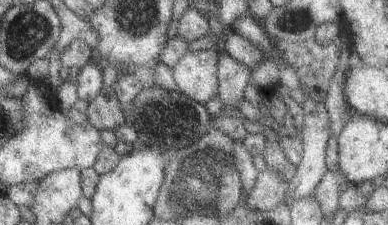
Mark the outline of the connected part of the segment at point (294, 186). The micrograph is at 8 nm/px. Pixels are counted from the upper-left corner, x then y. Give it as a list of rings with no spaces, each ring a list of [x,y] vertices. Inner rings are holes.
[[[289,89],[290,97],[296,101],[302,108],[302,129],[300,129],[300,141],[302,151],[300,151],[300,161],[295,165],[294,175],[287,181],[286,193],[284,193],[283,201],[293,202],[303,197],[310,197],[318,181],[324,173],[326,173],[326,165],[324,164],[324,150],[326,149],[326,141],[331,136],[328,125],[328,113],[316,101],[304,97],[300,89]]]

